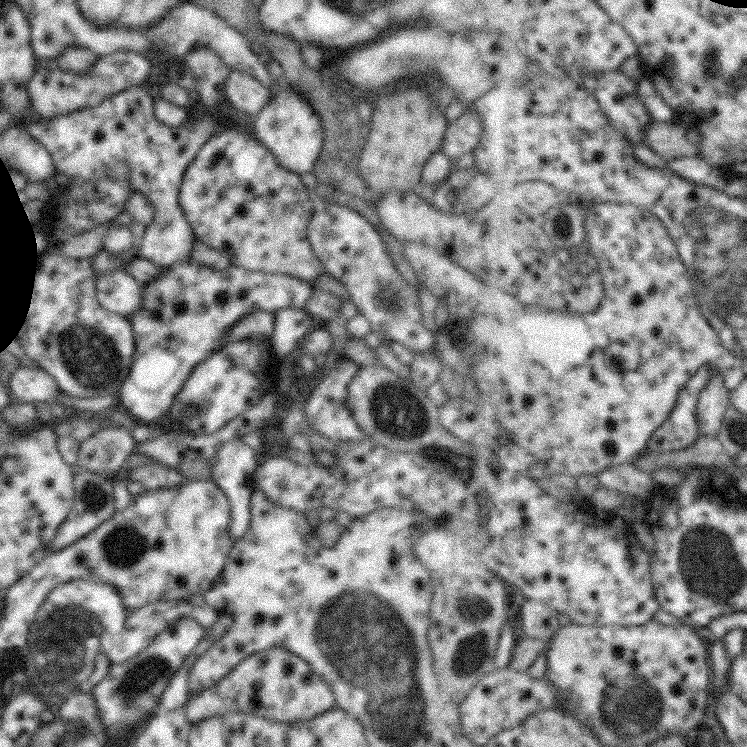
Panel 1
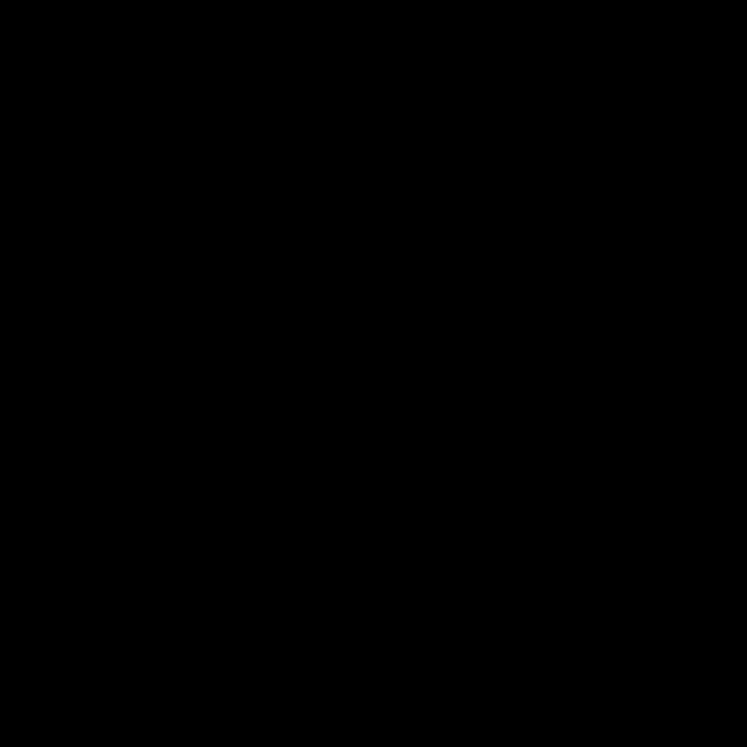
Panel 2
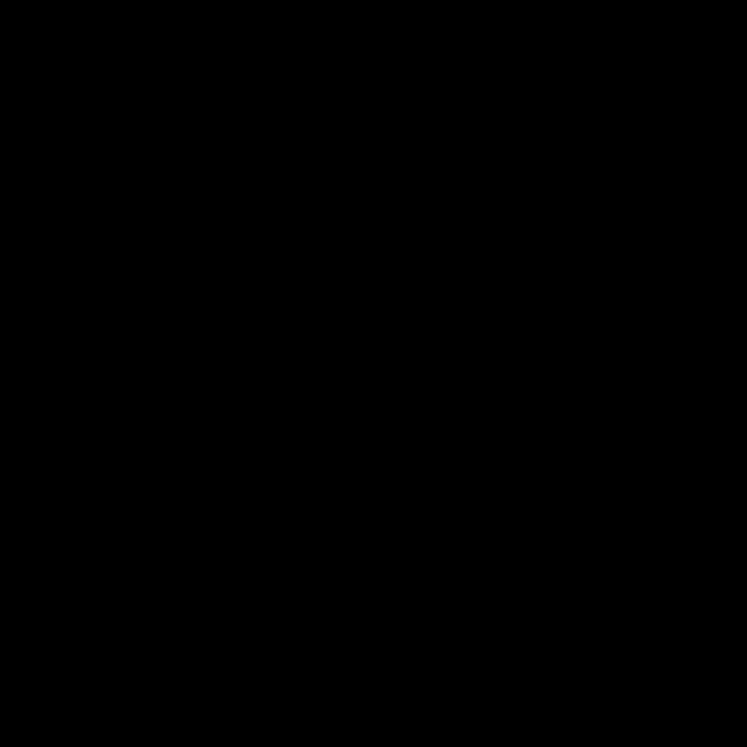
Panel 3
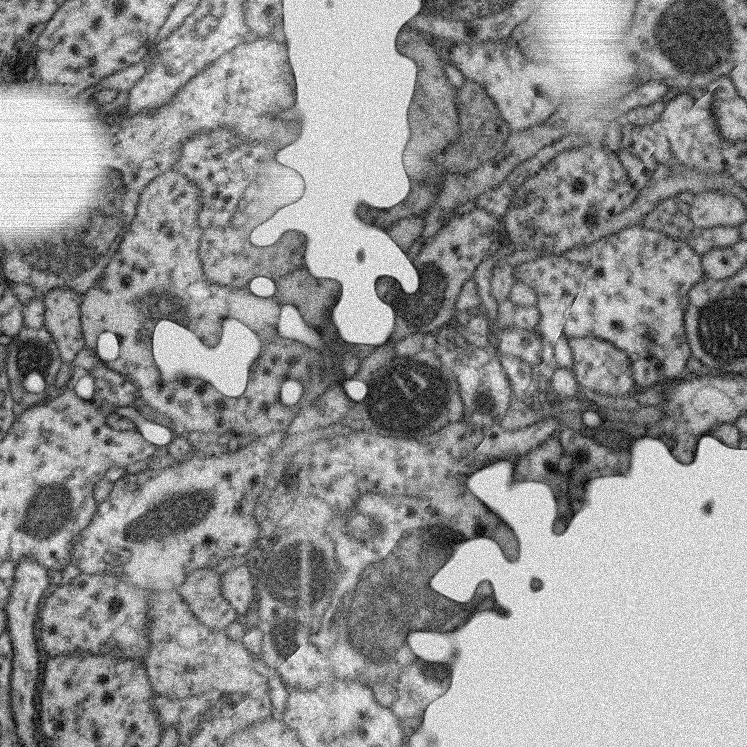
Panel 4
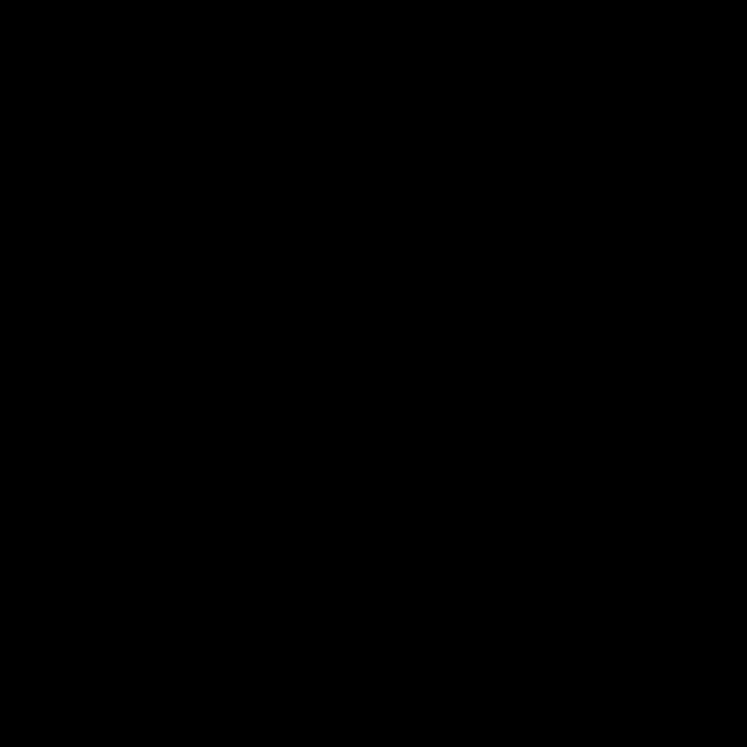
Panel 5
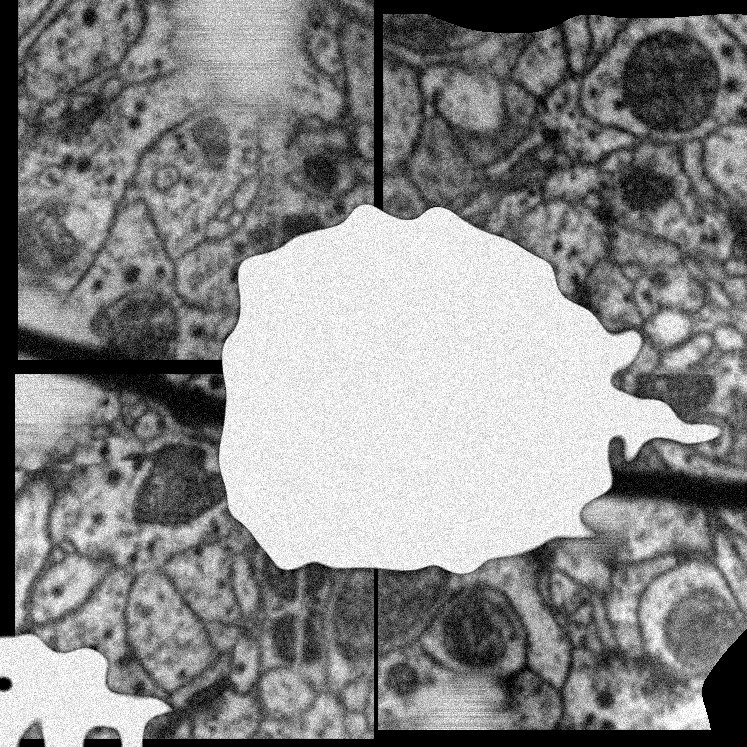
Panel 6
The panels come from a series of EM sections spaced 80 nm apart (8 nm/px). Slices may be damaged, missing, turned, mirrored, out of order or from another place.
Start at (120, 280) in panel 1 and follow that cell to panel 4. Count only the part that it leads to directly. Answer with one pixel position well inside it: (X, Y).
(722, 264)

